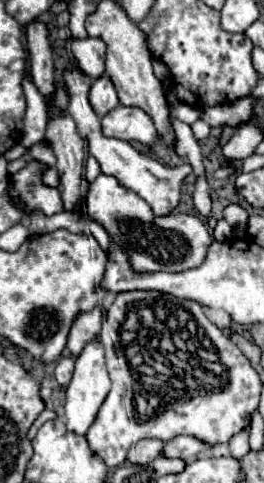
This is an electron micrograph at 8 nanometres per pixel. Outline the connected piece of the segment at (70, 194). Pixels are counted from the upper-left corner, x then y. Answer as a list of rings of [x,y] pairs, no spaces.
[[[58,87],[56,93],[54,93],[54,105],[62,109],[62,115],[54,117],[48,121],[48,131],[46,131],[46,141],[52,145],[54,149],[54,155],[58,157],[58,175],[60,175],[60,183],[58,183],[58,191],[62,195],[62,201],[64,201],[64,211],[76,211],[80,201],[86,199],[88,195],[88,181],[86,177],[82,177],[84,173],[84,159],[88,157],[88,151],[86,151],[86,143],[82,143],[78,131],[76,131],[76,123],[70,119],[68,115],[68,95],[66,95],[66,89],[64,87]]]

